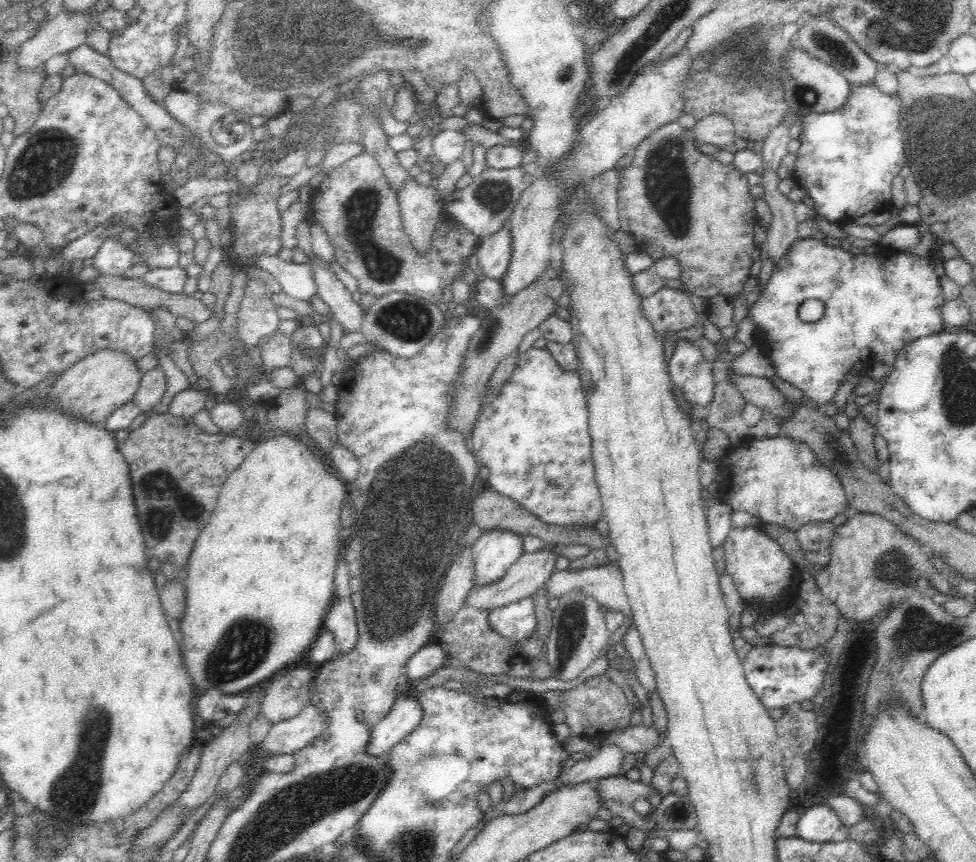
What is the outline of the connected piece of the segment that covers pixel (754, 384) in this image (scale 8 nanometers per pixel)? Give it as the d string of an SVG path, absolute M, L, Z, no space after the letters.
M731 365L726 368L726 375L746 402L762 409L761 420L749 428L751 438L764 440L778 436L780 428L778 422L794 412L794 403L787 401L768 377L737 374L735 370L731 370Z

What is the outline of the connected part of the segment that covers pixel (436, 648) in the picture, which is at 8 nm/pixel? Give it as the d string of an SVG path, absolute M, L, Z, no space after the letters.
M438 644L424 645L406 663L406 676L410 681L428 676L436 669L445 666L448 659L448 653L444 653Z

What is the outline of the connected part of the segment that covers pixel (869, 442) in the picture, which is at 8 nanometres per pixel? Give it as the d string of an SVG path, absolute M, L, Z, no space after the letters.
M858 412L848 424L849 435L854 441L862 463L868 468L878 471L879 462L874 449L875 427Z

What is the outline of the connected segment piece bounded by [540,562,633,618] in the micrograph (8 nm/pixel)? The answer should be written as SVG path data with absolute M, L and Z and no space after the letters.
M607 562L605 565L586 567L580 570L570 568L561 571L555 570L548 576L548 581L540 590L546 590L549 600L560 599L562 596L570 594L570 592L582 590L583 594L590 596L592 600L598 601L598 604L602 604L610 610L620 610L626 617L633 618L632 609L625 592L625 585L623 584L622 571L617 562Z

